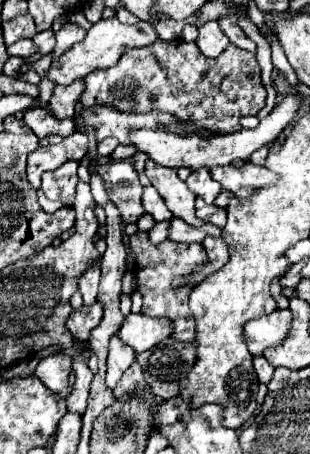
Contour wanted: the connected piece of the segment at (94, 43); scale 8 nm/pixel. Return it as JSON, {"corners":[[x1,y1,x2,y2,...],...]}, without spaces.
{"corners":[[116,17,100,19,98,23,94,23,90,27,90,31,88,31,84,41,76,43,76,47,70,47,58,59,58,67,56,67,56,61,52,61,50,69,46,71,46,77,50,81,58,83,58,85,70,85,74,79,84,79,88,73,92,73,96,69,112,67,126,49,146,47,146,45,152,45,156,39,158,39,158,33,156,33,156,29,148,21,138,21,136,25,122,25]]}

